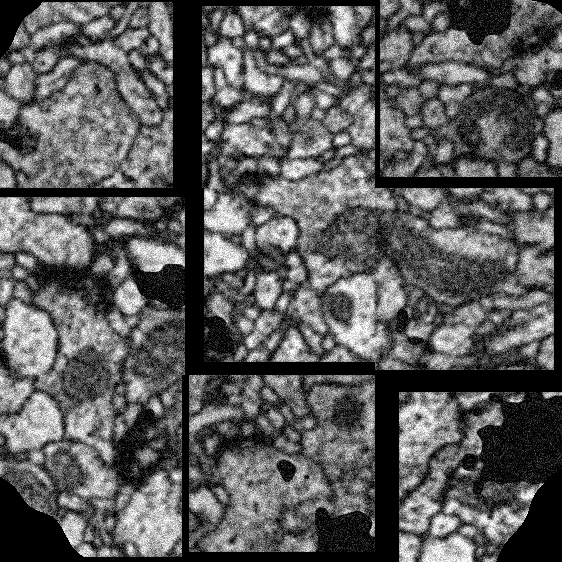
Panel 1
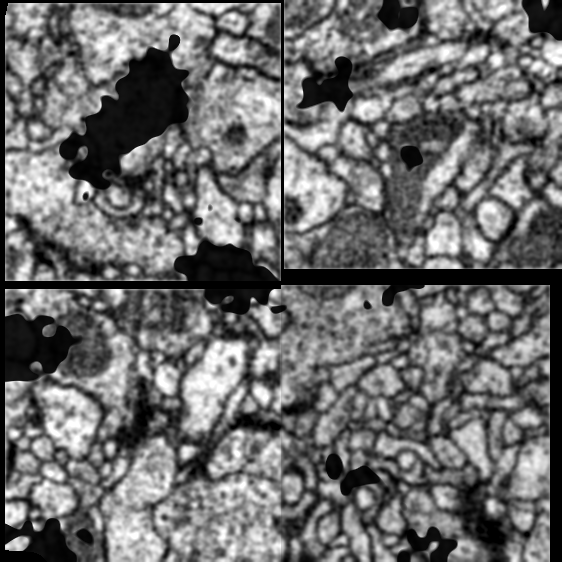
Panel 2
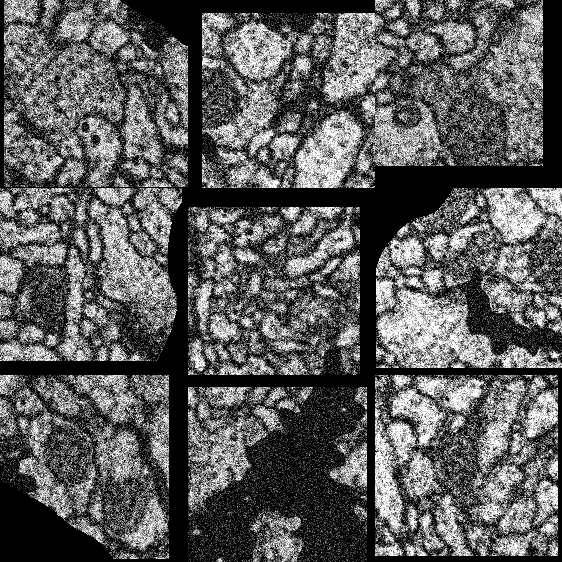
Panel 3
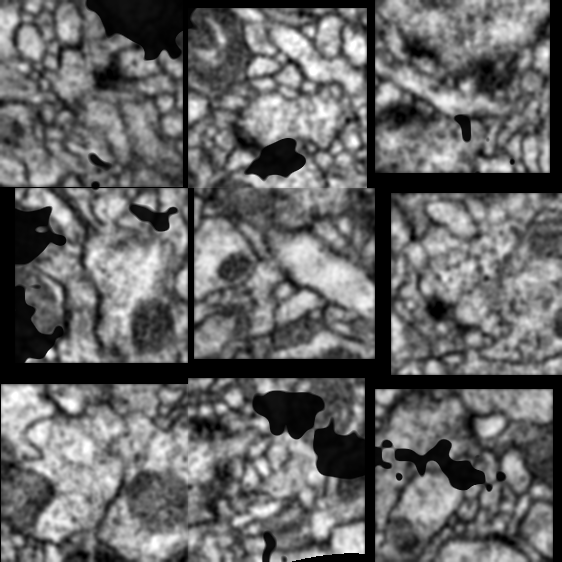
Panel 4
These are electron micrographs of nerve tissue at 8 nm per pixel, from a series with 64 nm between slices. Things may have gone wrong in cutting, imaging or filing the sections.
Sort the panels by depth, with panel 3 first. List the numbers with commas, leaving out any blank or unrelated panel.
3, 2, 1, 4

